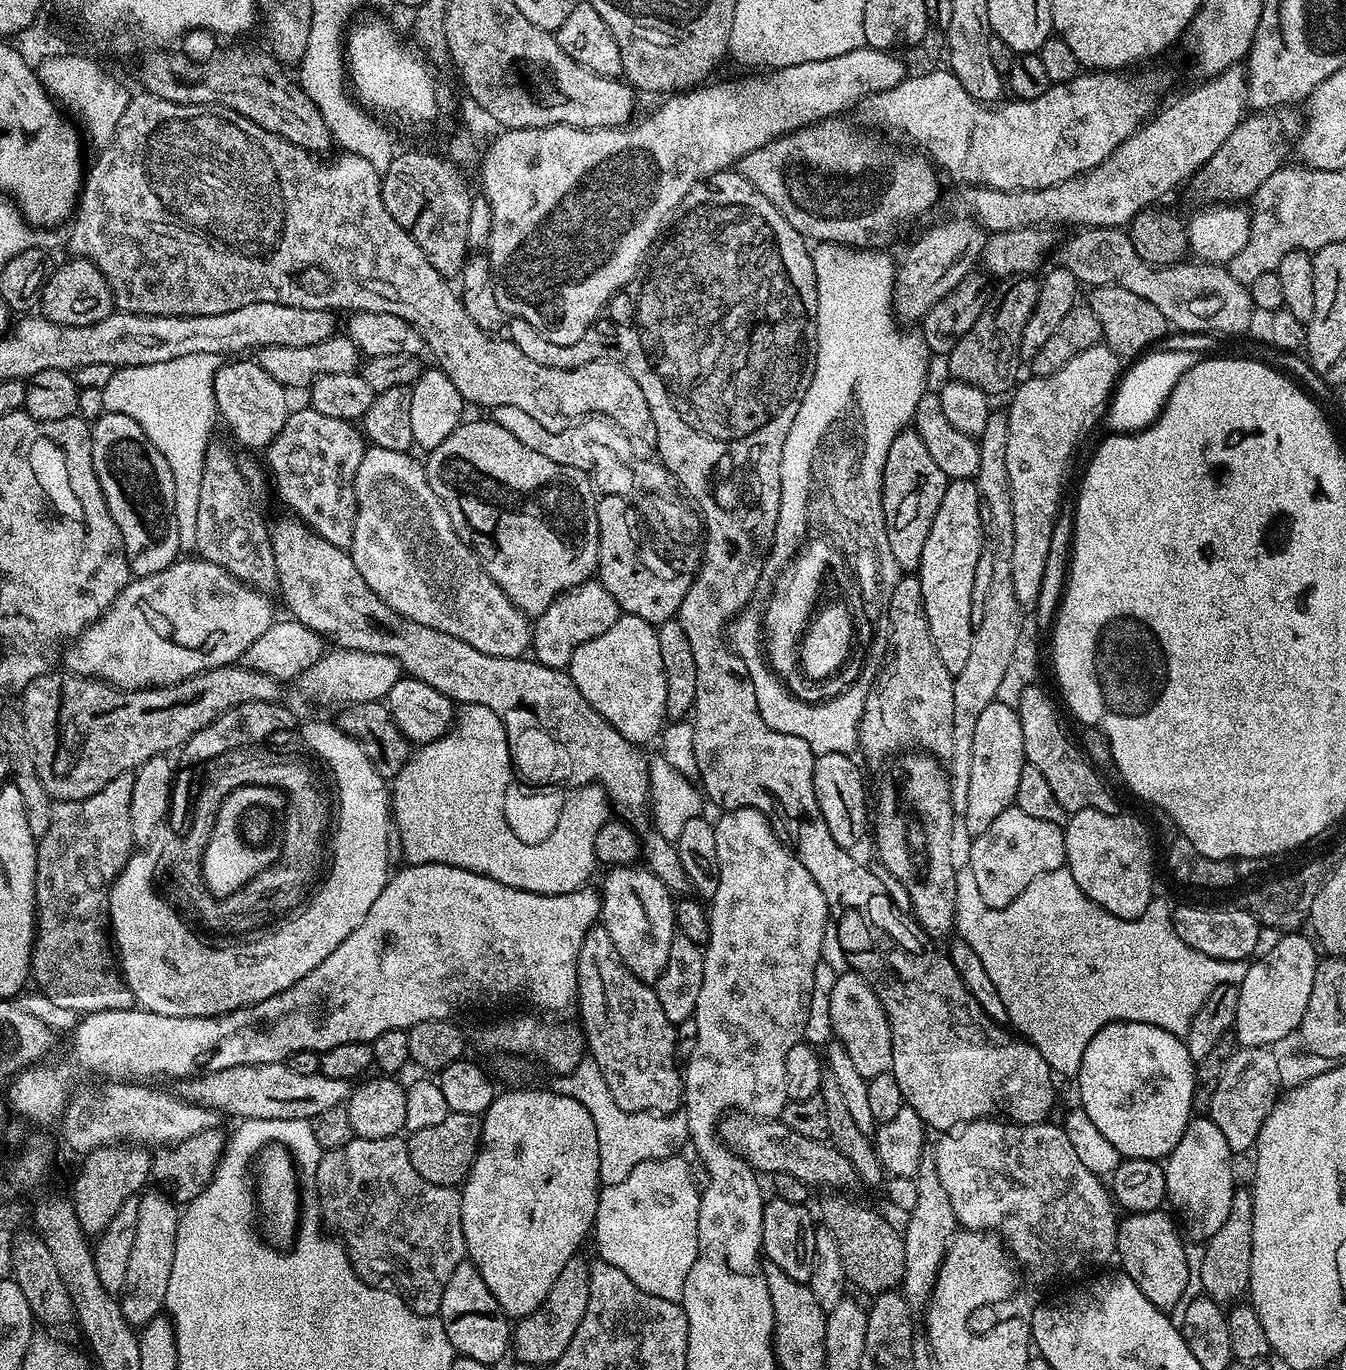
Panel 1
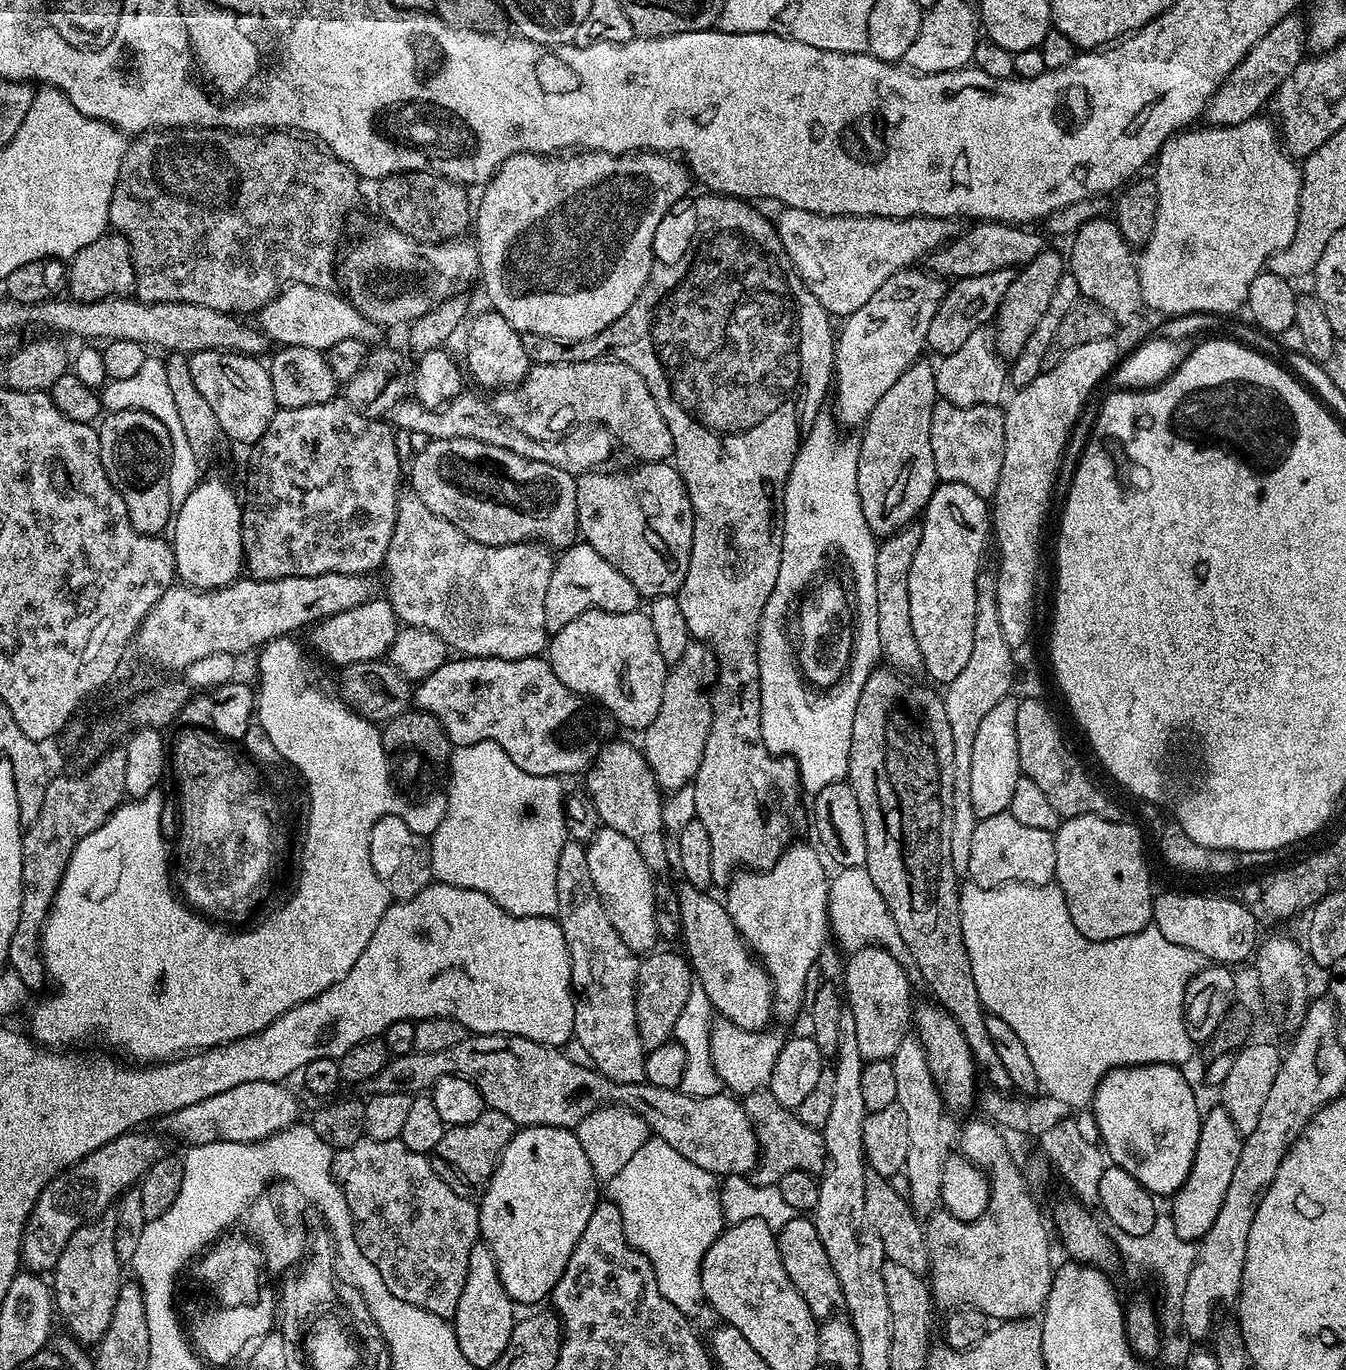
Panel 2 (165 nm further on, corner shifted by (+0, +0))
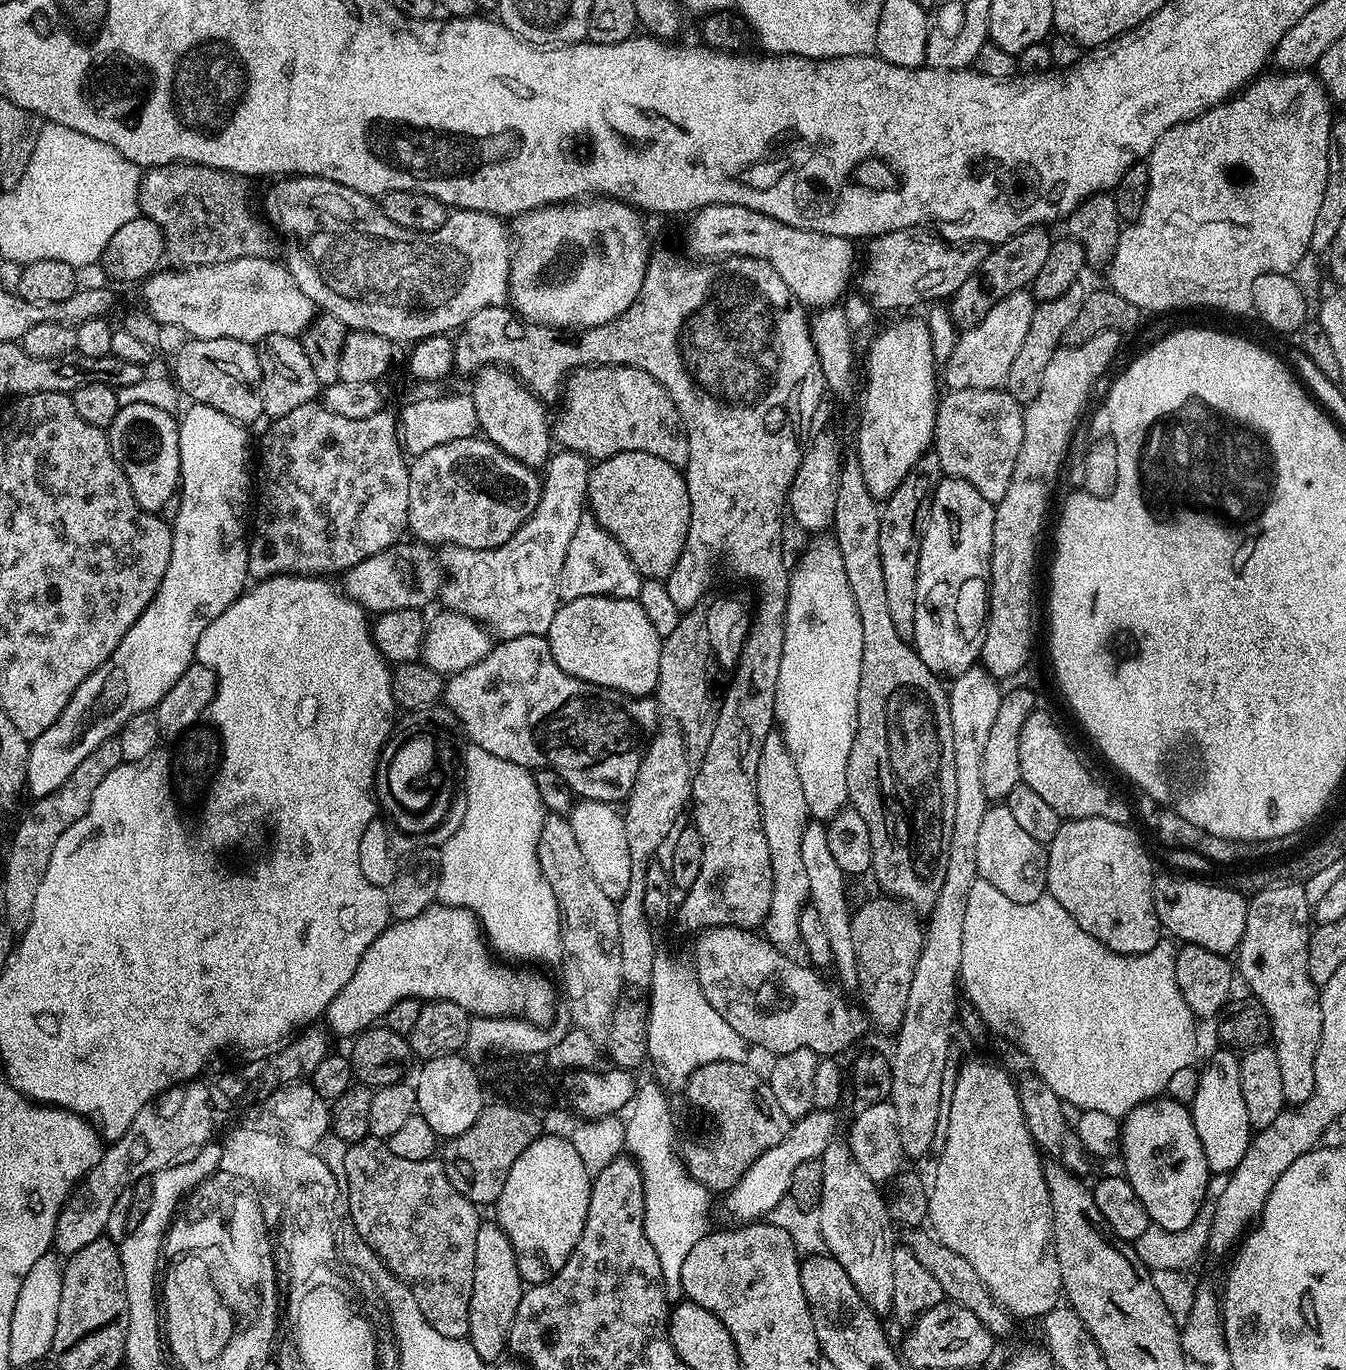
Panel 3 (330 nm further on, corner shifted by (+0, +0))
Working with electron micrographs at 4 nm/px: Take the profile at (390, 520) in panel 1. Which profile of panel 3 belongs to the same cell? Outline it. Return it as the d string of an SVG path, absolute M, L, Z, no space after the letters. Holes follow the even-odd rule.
M567 450L553 451L542 469L540 505L532 512L531 518L502 546L474 550L457 544L443 545L438 552L443 576L438 596L441 601L444 599L443 607L486 626L487 631L500 640L513 640L523 636L547 637L550 622L554 622L558 607L556 580L560 577L562 562L566 562L570 538L574 538L574 530L578 530L581 520L586 516L589 471L590 464L585 457Z

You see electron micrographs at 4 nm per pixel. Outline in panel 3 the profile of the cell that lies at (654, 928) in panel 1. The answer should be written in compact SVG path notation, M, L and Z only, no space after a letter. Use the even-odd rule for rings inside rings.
M581 799L573 803L572 811L567 813L566 819L574 830L574 838L582 849L582 858L586 858L590 874L594 874L594 882L598 882L602 894L606 894L611 900L620 901L629 889L631 860L624 817L612 808L615 807L611 803L602 800Z

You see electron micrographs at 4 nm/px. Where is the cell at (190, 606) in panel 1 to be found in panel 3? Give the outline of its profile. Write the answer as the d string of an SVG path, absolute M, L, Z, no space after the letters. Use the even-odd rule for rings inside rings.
M397 542L385 552L374 554L343 573L343 595L359 604L368 614L407 608L423 609L424 604L432 599L435 601L442 583L442 569L433 549L423 542L404 543Z

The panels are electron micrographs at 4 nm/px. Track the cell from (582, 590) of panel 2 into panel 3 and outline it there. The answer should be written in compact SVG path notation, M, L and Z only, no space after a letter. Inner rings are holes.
M595 519L581 520L570 546L566 549L566 562L562 562L560 577L556 580L556 595L567 602L587 596L613 596L619 600L639 600L642 577L630 562L626 550L611 534L601 528Z

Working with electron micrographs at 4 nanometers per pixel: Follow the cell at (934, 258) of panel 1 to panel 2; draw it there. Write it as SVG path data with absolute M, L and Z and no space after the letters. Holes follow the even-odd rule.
M919 267L904 268L898 274L886 278L882 286L870 299L858 306L849 316L843 317L841 326L838 328L836 342L836 366L834 369L834 396L836 392L836 412L834 416L841 425L856 424L863 425L869 414L878 406L878 398L902 378L902 374L909 366L921 359L928 343L928 331L930 322L938 310L946 291L943 279L937 278L931 271L919 272Z

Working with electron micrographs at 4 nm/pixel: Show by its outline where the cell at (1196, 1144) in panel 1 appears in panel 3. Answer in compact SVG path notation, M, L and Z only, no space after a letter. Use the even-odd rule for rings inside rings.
M1232 1056L1218 1057L1208 1069L1199 1073L1196 1096L1190 1103L1192 1121L1213 1173L1227 1173L1236 1168L1238 1162L1242 1162L1242 1154L1246 1154L1250 1139L1250 1120L1240 1094L1238 1060Z

